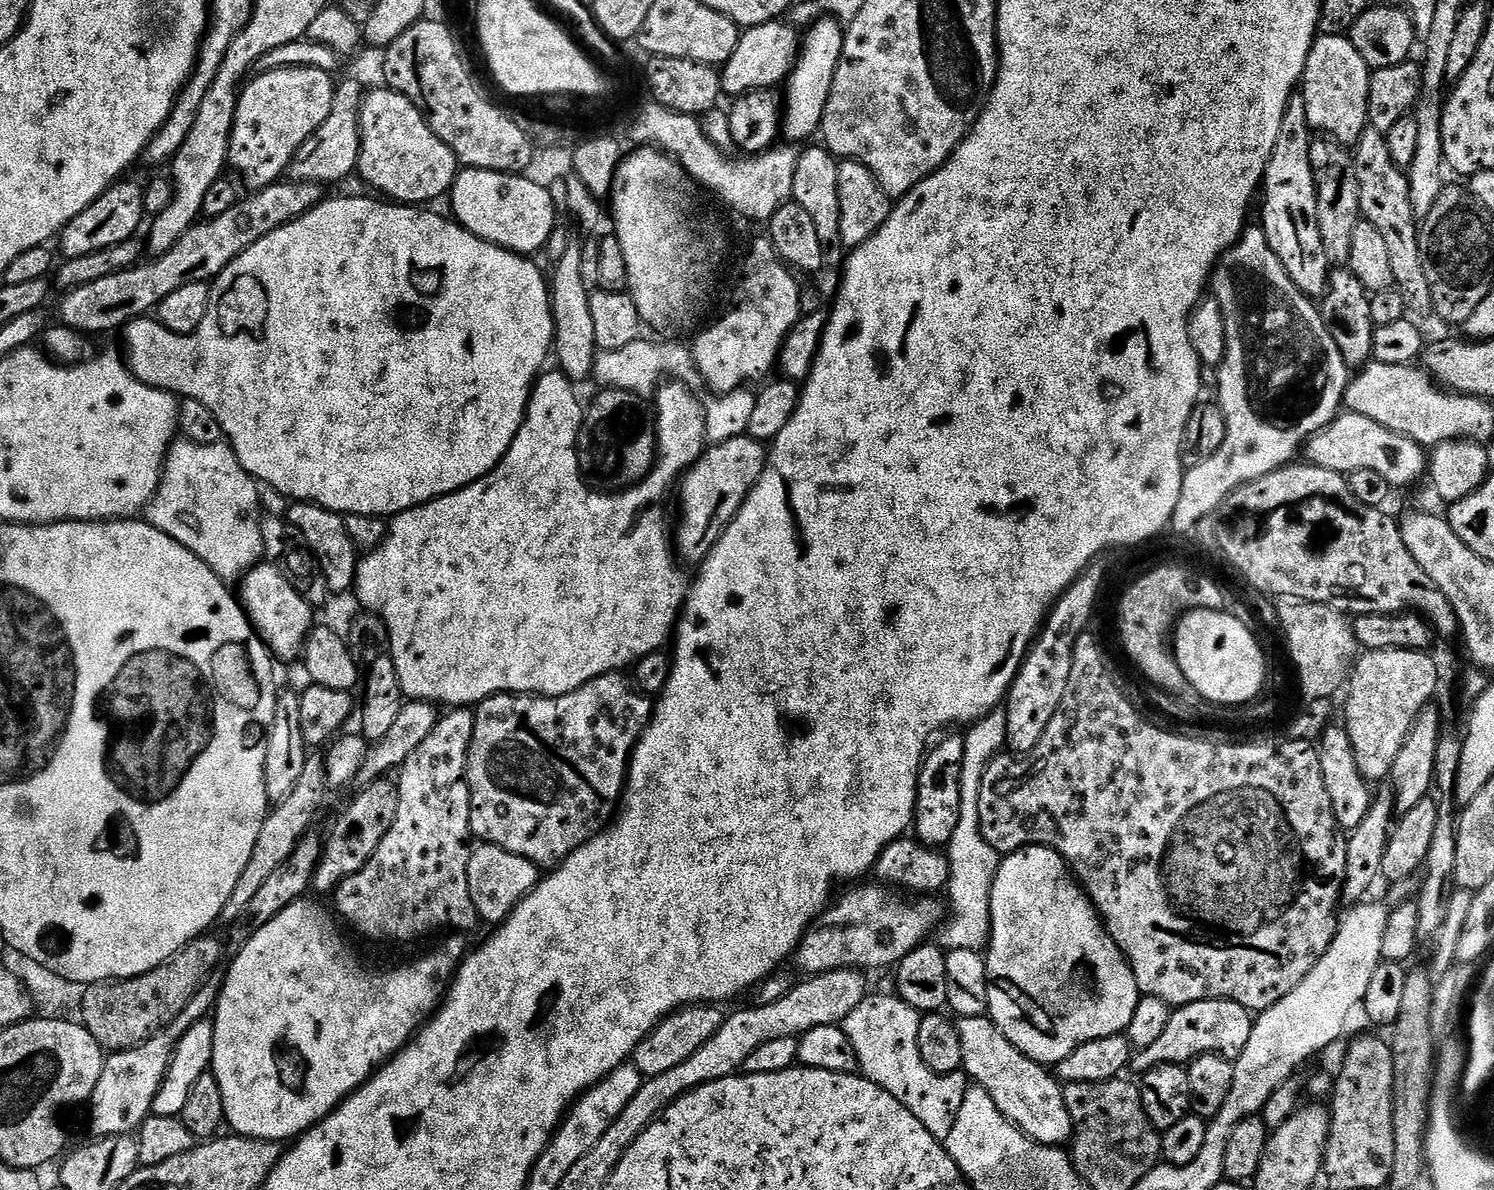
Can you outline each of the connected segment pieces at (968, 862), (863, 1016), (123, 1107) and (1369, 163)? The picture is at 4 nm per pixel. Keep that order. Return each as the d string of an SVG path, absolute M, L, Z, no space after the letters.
M997 710L977 720L963 733L964 753L962 754L962 814L958 814L958 826L954 826L954 838L950 838L946 849L948 857L948 886L946 900L950 905L950 915L935 933L935 943L950 952L983 953L992 938L992 887L1000 869L1001 853L995 852L982 838L978 822L978 790L982 790L982 774L986 766L1005 751L1006 714Z
M891 995L865 996L862 1003L850 1010L843 1030L854 1046L863 1079L869 1085L881 1088L903 1111L914 1114L930 1132L933 1141L942 1142L950 1130L954 1130L954 1118L958 1118L958 1110L962 1110L962 1098L966 1098L970 1081L964 1074L940 1076L922 1062L922 1054L918 1054L921 1013L914 1011L899 995Z
M215 979L207 980L198 990L198 994L190 998L186 1010L182 1010L182 1014L174 1018L170 1027L138 1048L114 1052L105 1059L102 1078L98 1078L98 1086L90 1101L93 1137L126 1136L135 1133L148 1119L154 1098L168 1073L176 1041L182 1038L182 1034L186 1034L186 1030L190 1030L190 1026L194 1026L194 1022L205 1019L215 1009L220 989L221 985Z
M1371 126L1364 129L1358 138L1352 152L1354 158L1354 174L1358 174L1358 206L1360 215L1370 226L1374 226L1382 234L1386 241L1386 247L1390 253L1390 267L1394 269L1394 288L1400 292L1405 309L1412 312L1433 311L1434 305L1430 294L1430 282L1426 279L1426 266L1422 266L1422 254L1420 253L1420 229L1418 218L1414 214L1414 208L1410 202L1410 182L1407 171L1399 168L1390 155L1388 137L1377 128Z

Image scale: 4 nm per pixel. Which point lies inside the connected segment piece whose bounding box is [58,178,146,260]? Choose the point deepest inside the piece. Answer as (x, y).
(115, 216)

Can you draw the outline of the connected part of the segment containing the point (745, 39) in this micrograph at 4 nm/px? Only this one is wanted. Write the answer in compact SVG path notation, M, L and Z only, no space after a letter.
M771 20L768 24L760 24L757 28L741 31L740 41L734 54L730 54L728 61L719 69L720 90L725 97L735 98L744 96L747 92L772 90L777 87L775 84L783 85L787 81L788 74L792 71L792 65L795 64L798 55L798 36L796 40L795 30L784 23L780 20Z

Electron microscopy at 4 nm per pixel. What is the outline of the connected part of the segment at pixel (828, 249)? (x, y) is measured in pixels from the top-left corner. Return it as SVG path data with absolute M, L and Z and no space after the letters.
M804 148L799 153L791 199L802 206L802 210L806 210L814 222L818 239L822 242L824 267L839 269L846 259L846 249L842 242L842 210L838 210L838 160L827 148Z

